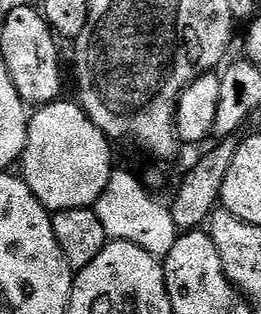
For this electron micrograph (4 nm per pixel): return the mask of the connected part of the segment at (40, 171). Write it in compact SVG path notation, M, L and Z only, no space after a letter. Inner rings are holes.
M65 101L49 102L32 111L25 150L19 159L20 177L50 212L96 207L115 169L114 147L107 135L91 121L80 104Z

